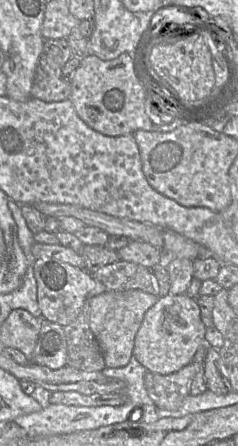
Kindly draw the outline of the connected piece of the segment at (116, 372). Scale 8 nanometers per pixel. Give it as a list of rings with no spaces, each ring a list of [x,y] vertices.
[[[133,355],[126,366],[120,368],[105,367],[101,372],[107,377],[124,382],[125,402],[134,403],[142,409],[143,415],[140,421],[151,424],[160,419],[156,413],[157,407],[145,388],[144,376],[148,370]]]

